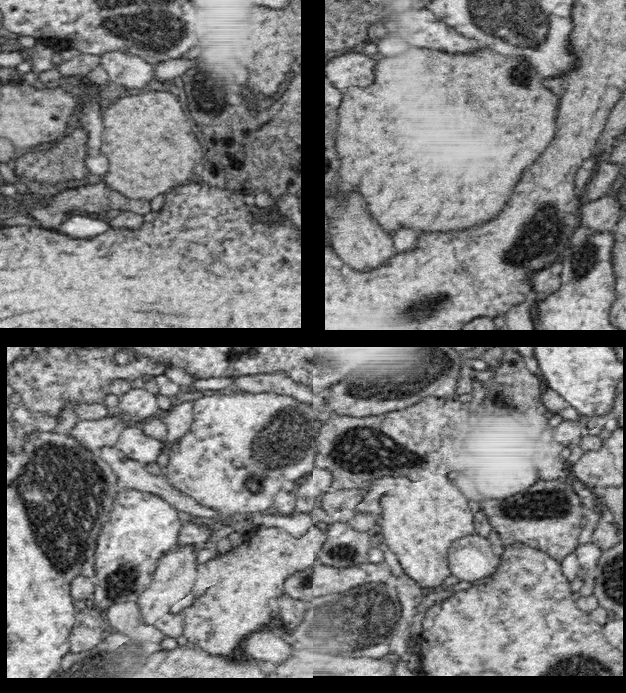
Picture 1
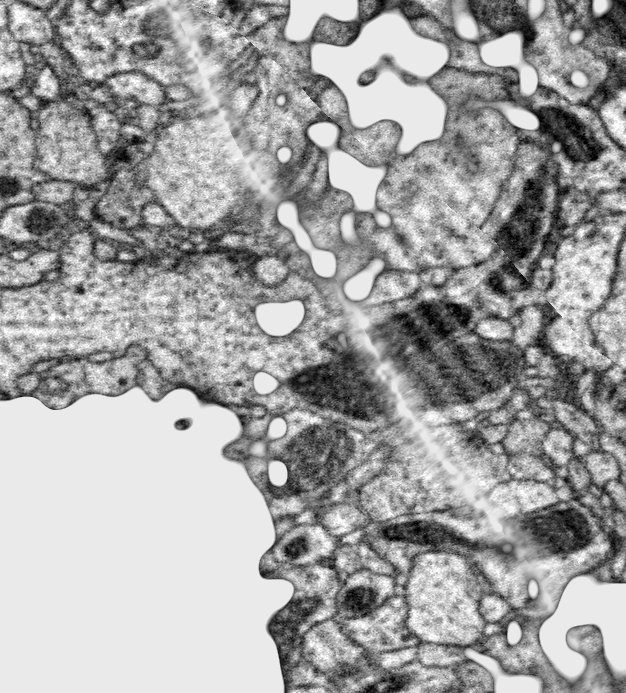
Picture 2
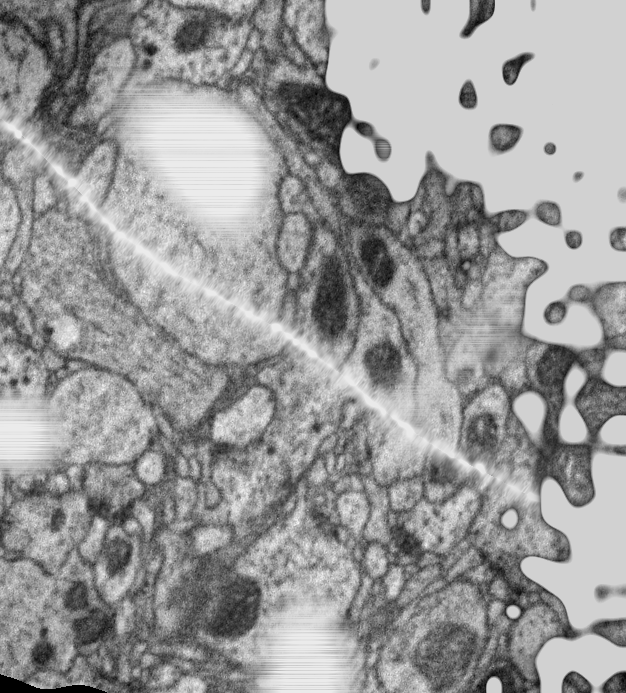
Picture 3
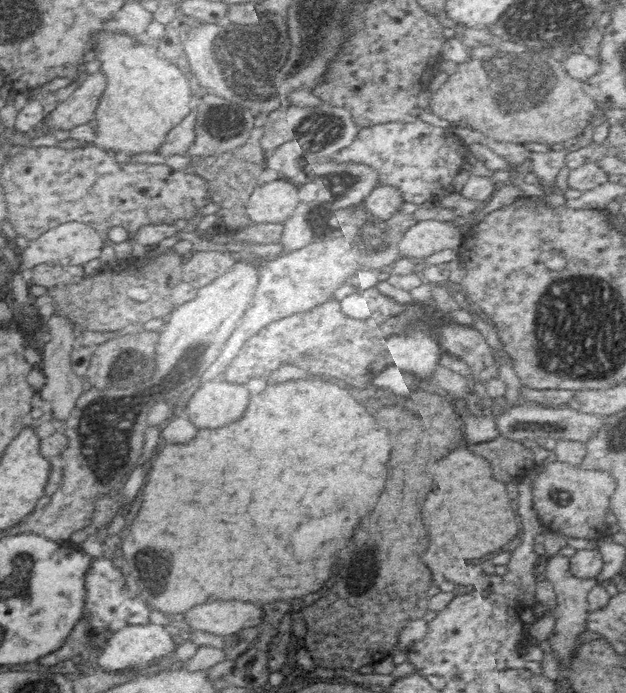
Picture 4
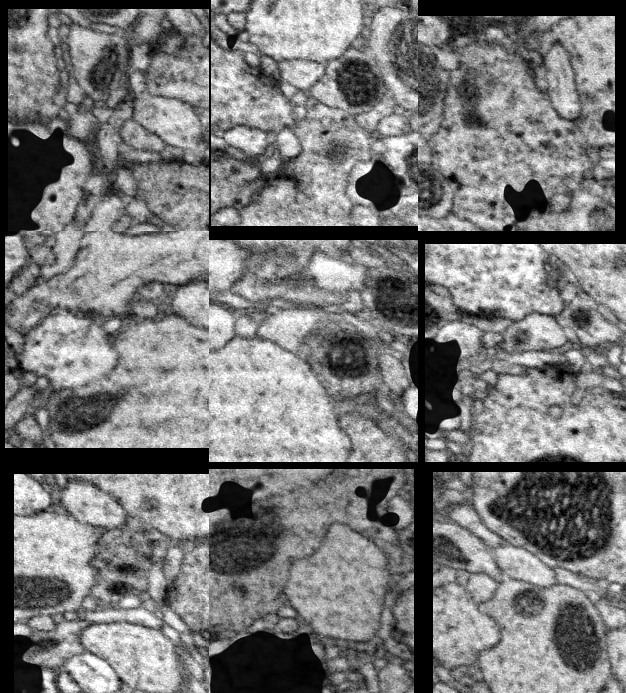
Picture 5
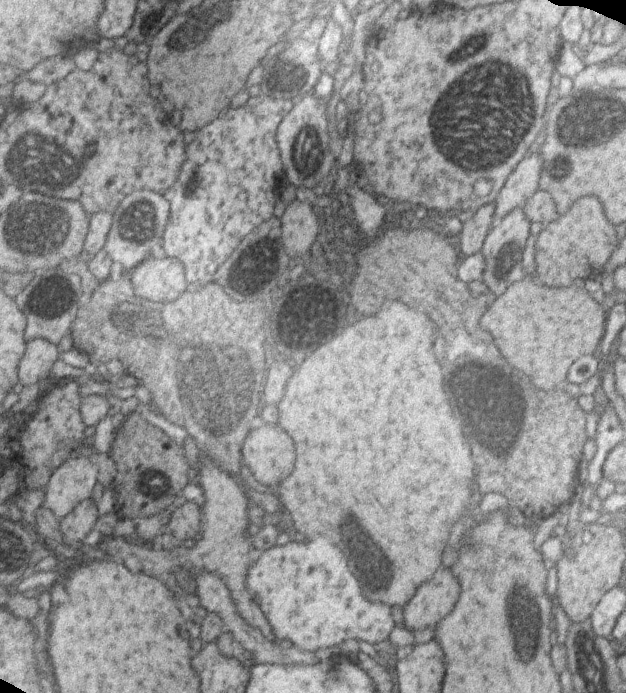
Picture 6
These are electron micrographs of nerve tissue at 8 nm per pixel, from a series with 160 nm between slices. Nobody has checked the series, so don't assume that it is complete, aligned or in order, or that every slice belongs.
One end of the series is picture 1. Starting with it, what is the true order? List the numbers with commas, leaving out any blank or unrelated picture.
1, 2, 3, 4, 5, 6

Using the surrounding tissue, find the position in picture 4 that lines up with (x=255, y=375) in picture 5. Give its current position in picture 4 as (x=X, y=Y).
(x=278, y=408)

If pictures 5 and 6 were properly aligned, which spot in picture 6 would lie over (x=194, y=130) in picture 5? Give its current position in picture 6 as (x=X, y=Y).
(x=81, y=462)

